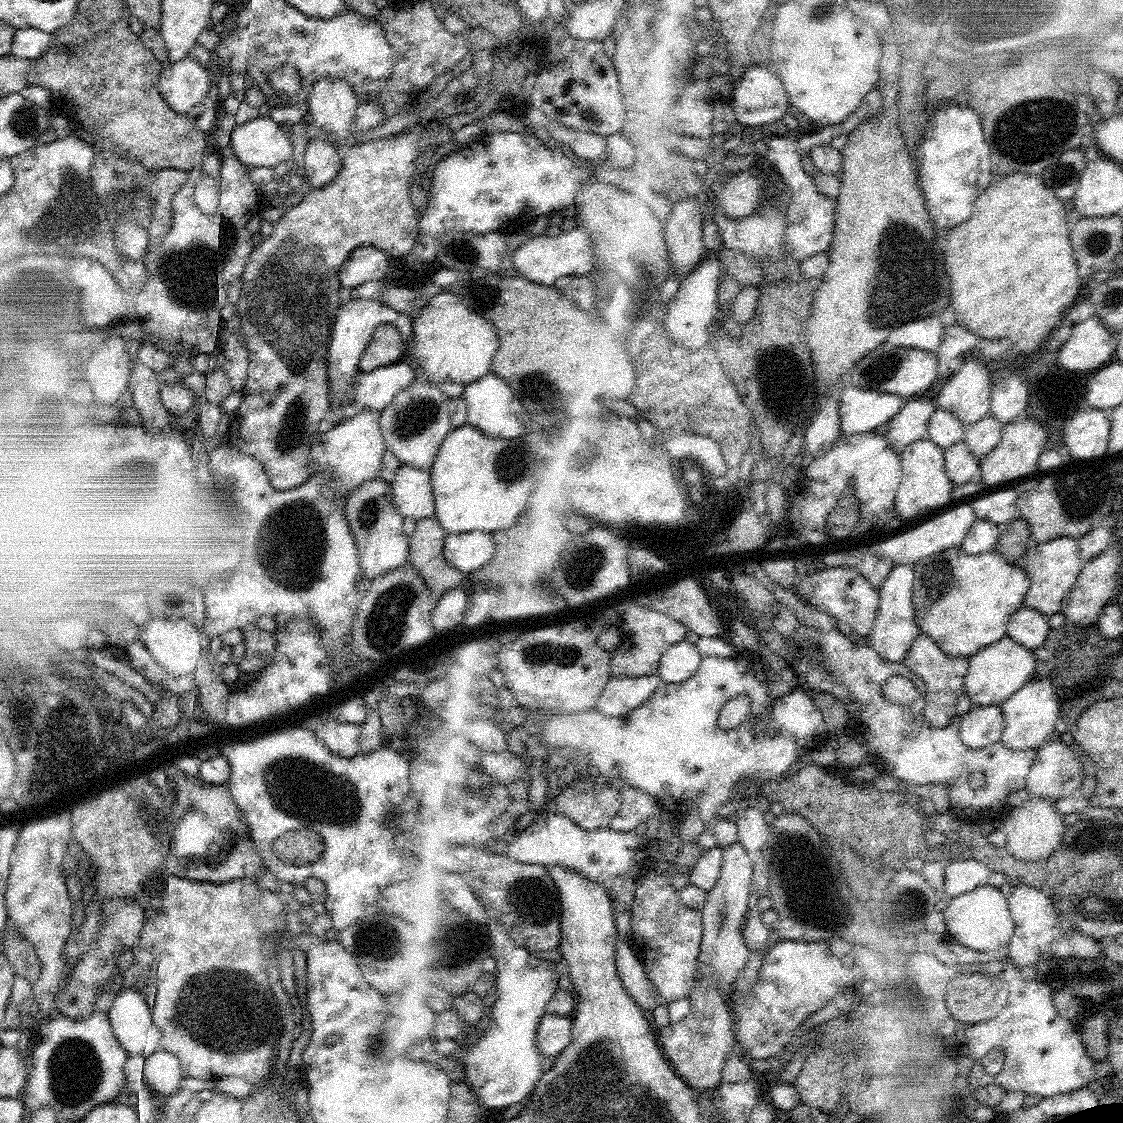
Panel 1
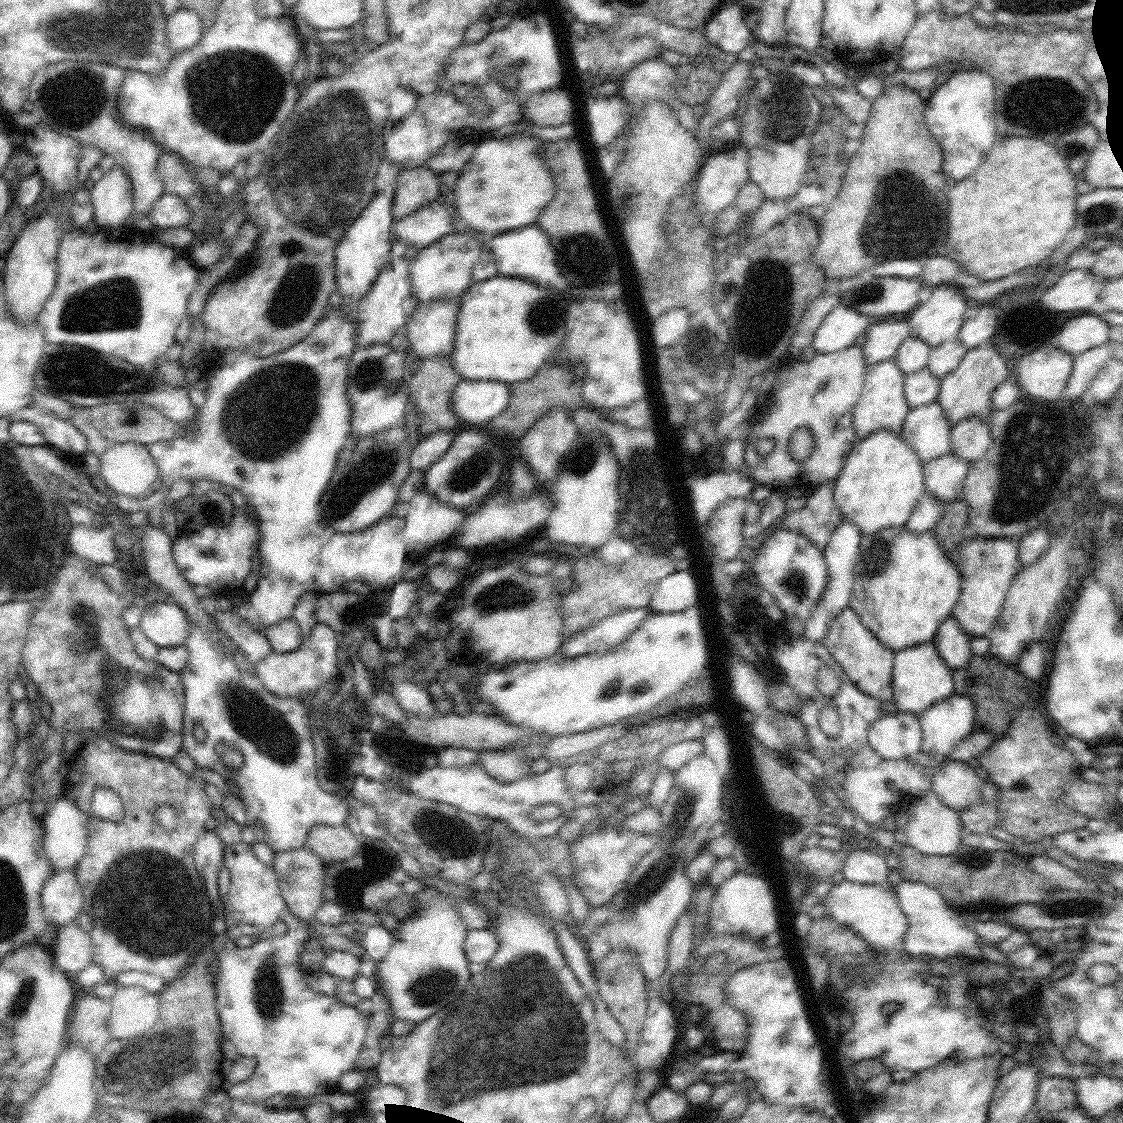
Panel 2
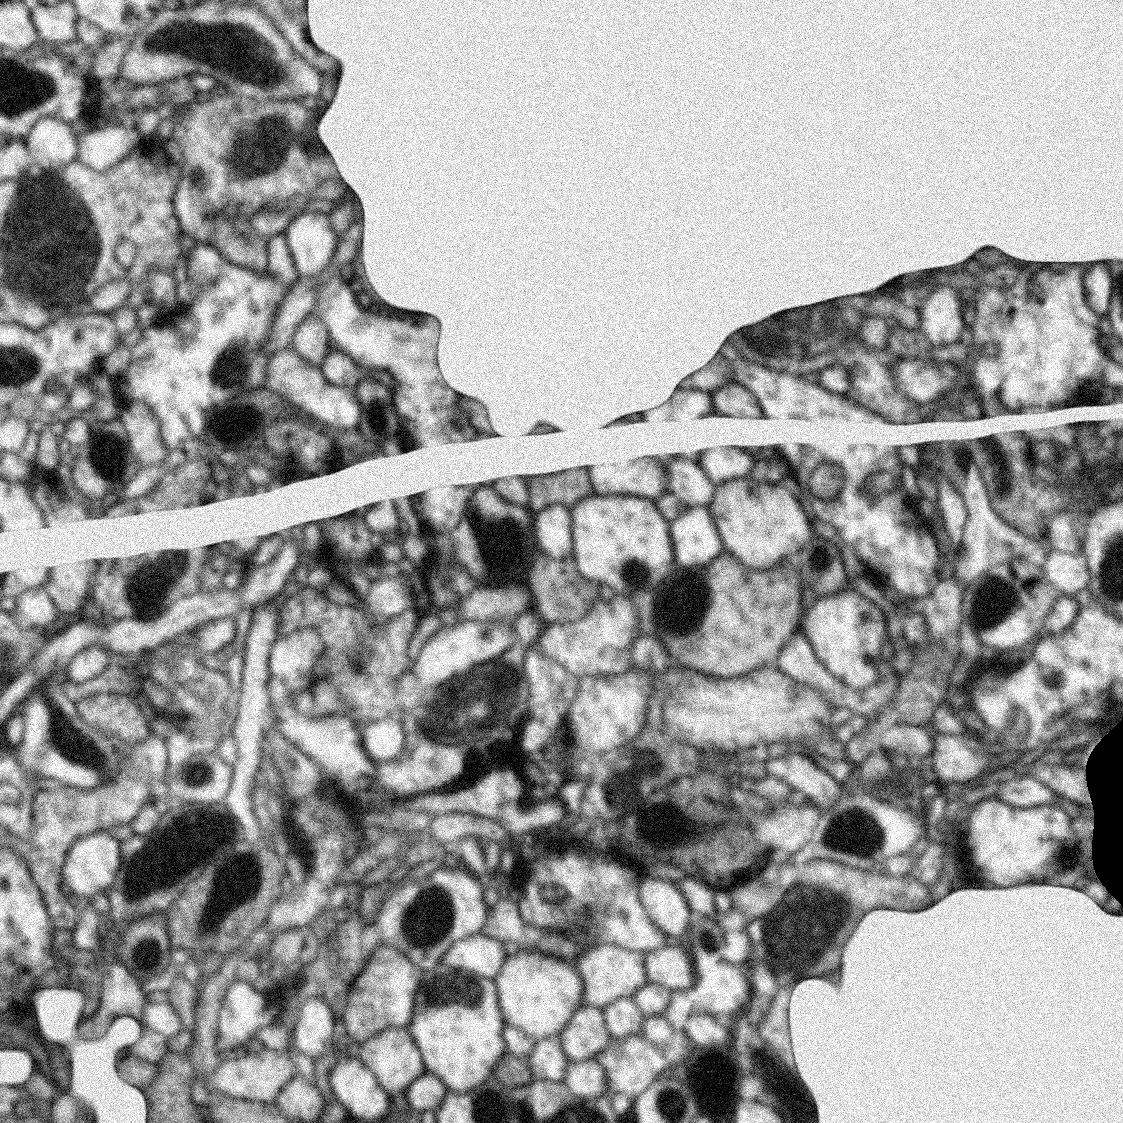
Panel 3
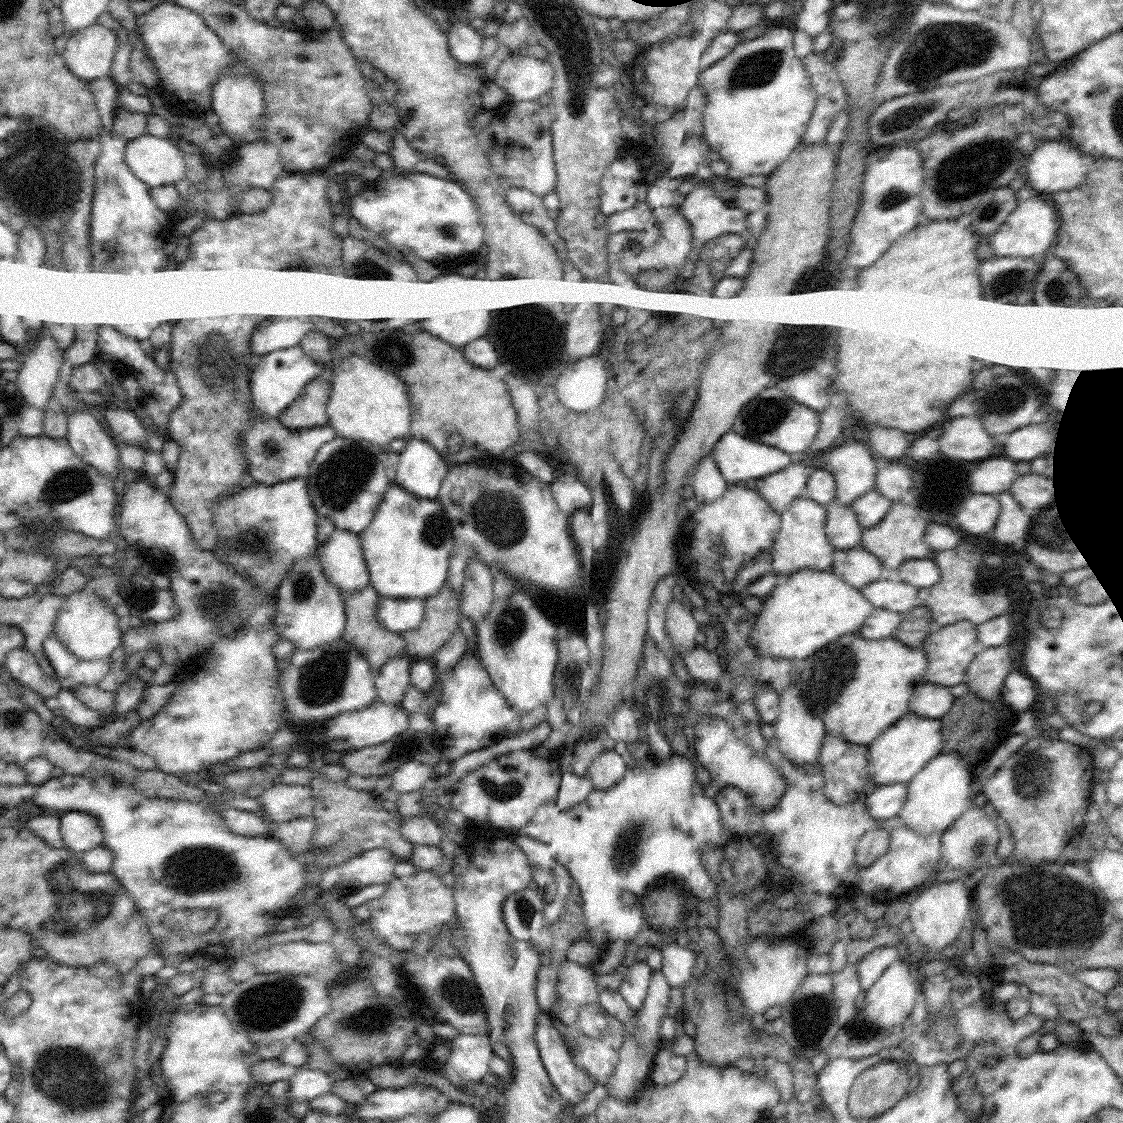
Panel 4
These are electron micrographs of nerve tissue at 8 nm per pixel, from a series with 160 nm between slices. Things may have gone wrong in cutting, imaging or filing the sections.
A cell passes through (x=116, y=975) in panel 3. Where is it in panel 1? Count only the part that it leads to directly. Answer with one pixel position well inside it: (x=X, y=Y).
(x=981, y=919)

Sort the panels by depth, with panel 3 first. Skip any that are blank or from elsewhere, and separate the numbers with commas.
3, 2, 1, 4

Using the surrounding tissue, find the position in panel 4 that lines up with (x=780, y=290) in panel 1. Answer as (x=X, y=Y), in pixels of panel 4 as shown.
(x=680, y=331)

